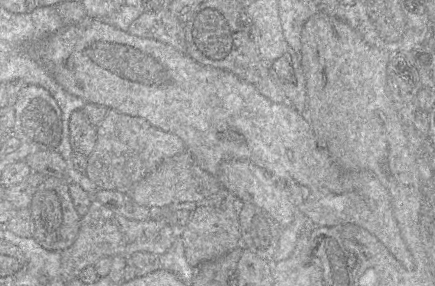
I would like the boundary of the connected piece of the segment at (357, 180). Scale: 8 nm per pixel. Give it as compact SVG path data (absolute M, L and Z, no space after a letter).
M85 17L78 24L64 26L34 44L32 50L67 92L82 98L86 103L99 104L119 113L143 118L152 126L177 135L197 164L209 174L216 176L224 160L250 161L285 183L290 201L309 219L312 226L358 225L376 236L407 270L414 269L412 254L401 236L386 187L371 171L346 171L338 166L316 137L306 116L288 102L272 102L255 86L232 72L204 66L188 53L179 52L169 44L132 35L90 17Z

